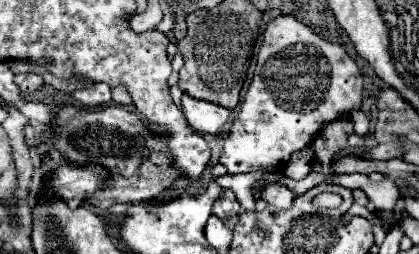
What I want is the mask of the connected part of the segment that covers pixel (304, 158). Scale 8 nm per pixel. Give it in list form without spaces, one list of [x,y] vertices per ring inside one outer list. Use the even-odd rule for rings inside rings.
[[[304,148],[302,152],[294,152],[290,164],[286,164],[286,168],[284,168],[284,174],[292,180],[306,178],[312,172],[312,168],[310,168],[312,158],[314,158],[314,148]]]

